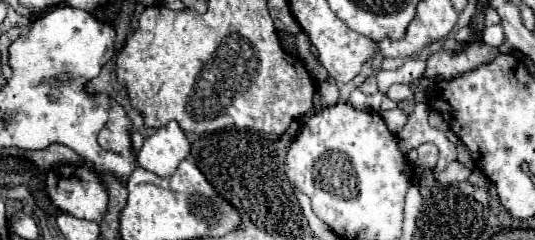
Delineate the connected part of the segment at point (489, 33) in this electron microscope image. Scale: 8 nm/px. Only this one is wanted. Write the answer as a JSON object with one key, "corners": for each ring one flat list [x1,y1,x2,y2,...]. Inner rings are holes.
{"corners":[[495,25,495,27,485,27,483,29,483,43,491,45,491,47,499,47,503,41,503,27]]}

